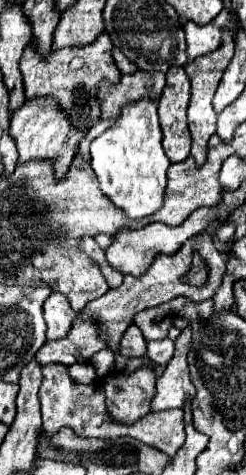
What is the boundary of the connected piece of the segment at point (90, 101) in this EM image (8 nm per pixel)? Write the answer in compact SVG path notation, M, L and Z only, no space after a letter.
M104 33L94 43L86 47L66 47L48 53L48 57L40 57L36 49L24 49L20 59L20 71L24 75L26 97L44 97L52 95L60 101L62 109L72 115L72 123L76 127L90 127L100 117L100 105L96 99L96 85L102 79L120 81L120 71L112 59L112 41Z

